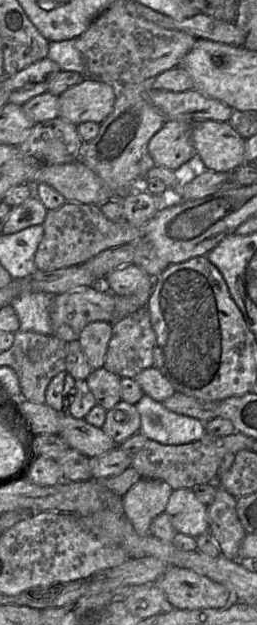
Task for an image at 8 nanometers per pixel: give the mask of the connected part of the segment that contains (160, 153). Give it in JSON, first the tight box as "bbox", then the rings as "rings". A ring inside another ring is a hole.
{"bbox":[148,120,196,171],"rings":[[[166,120],[148,143],[148,152],[155,166],[175,171],[187,161],[196,158],[191,134],[192,123]]]}

